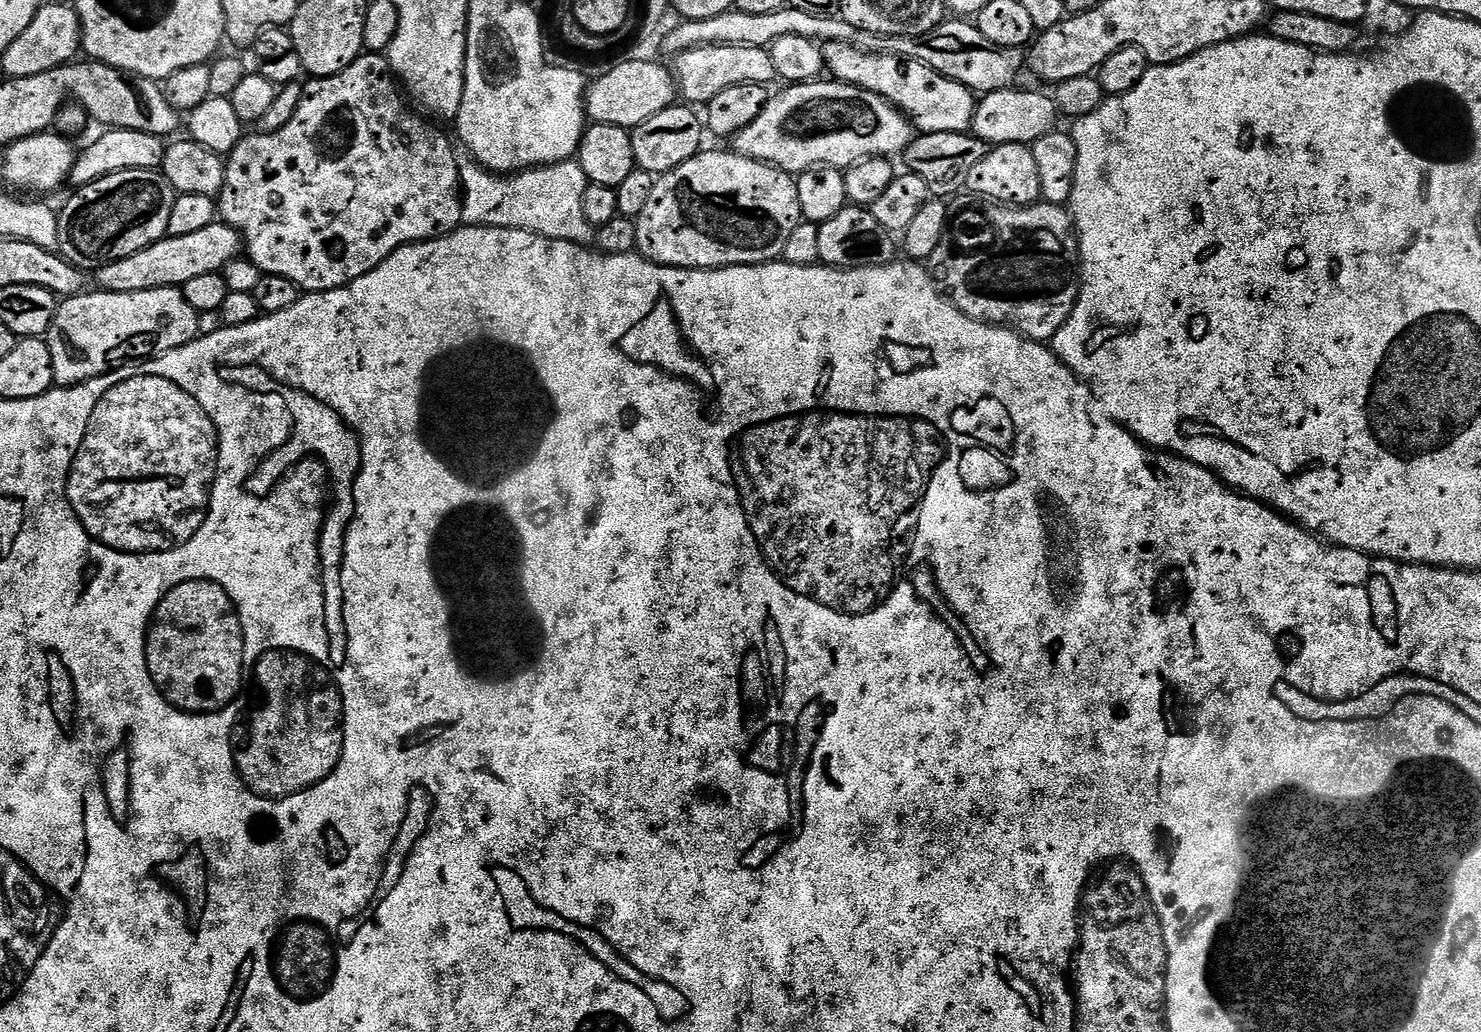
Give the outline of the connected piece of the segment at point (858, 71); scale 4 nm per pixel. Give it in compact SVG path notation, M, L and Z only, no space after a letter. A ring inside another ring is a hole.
M827 41L823 45L824 67L833 81L858 86L886 98L904 113L917 133L950 134L968 132L976 118L977 93L962 82L938 74L920 60L906 60L902 56L890 56L887 52L873 50L863 52L855 43Z

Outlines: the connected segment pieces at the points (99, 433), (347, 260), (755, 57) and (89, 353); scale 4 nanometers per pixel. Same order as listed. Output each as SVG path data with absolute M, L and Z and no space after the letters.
M129 375L118 386L100 399L98 406L94 406L94 414L90 414L90 426L86 430L86 438L82 438L82 446L72 463L72 470L68 473L68 486L66 495L74 514L99 544L104 544L116 552L168 552L171 548L180 548L202 526L208 516L208 504L212 501L212 484L216 481L216 463L220 457L220 437L216 434L216 427L211 418L198 406L198 402L186 390L182 390L174 382L164 376Z
M362 54L338 76L309 79L304 84L304 93L298 102L298 110L294 110L294 118L290 118L282 130L245 135L234 151L228 153L224 165L224 185L218 197L218 216L223 223L240 233L246 259L263 275L290 278L290 282L294 282L305 293L329 292L362 278L399 248L405 248L408 244L423 244L425 240L437 240L439 236L449 236L461 227L462 185L454 147L434 125L423 120L423 115L420 117L408 112L409 101L402 92L400 97L399 91L401 89L388 64L387 55Z
M711 44L694 50L686 50L681 56L675 57L674 75L678 85L678 92L684 96L689 105L707 106L722 90L730 90L730 86L743 84L771 85L771 80L777 79L774 62L770 59L768 48L754 46L722 46Z
M155 288L130 294L95 291L61 299L54 322L50 322L46 339L57 385L84 384L117 371L123 360L163 357L165 352L186 346L200 336L200 313L186 302L180 288Z

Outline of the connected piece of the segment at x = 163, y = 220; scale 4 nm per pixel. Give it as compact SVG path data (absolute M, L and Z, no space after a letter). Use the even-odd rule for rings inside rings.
M154 168L115 172L71 194L58 212L58 252L81 270L110 266L110 262L130 258L130 254L138 254L138 250L165 239L178 195L163 171Z

